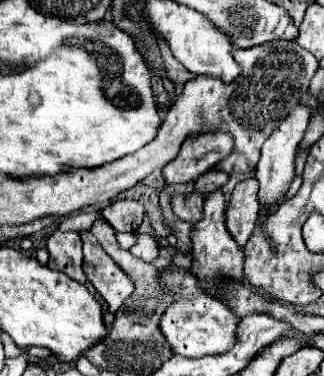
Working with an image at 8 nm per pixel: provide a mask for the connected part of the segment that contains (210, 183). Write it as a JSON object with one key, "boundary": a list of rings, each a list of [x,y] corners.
{"boundary":[[[209,170],[209,172],[205,172],[203,176],[199,176],[195,180],[195,192],[199,192],[201,196],[205,196],[205,194],[209,194],[213,190],[219,190],[227,180],[229,180],[227,172],[221,172],[221,170],[213,172],[213,170]]]}

